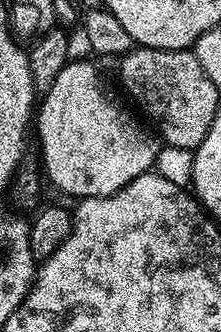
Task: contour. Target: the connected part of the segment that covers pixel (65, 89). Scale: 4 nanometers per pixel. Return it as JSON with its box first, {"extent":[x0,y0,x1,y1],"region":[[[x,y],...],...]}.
{"extent":[36,61,160,201],"region":[[[71,61],[64,69],[60,69],[60,73],[56,73],[56,81],[52,81],[52,85],[41,96],[36,111],[36,131],[38,127],[42,163],[46,166],[45,178],[49,182],[51,179],[64,194],[75,195],[75,200],[81,201],[92,197],[108,197],[124,189],[124,185],[136,177],[147,174],[155,166],[160,143],[134,120],[135,112],[127,107],[110,96],[101,73],[92,64]]]}

